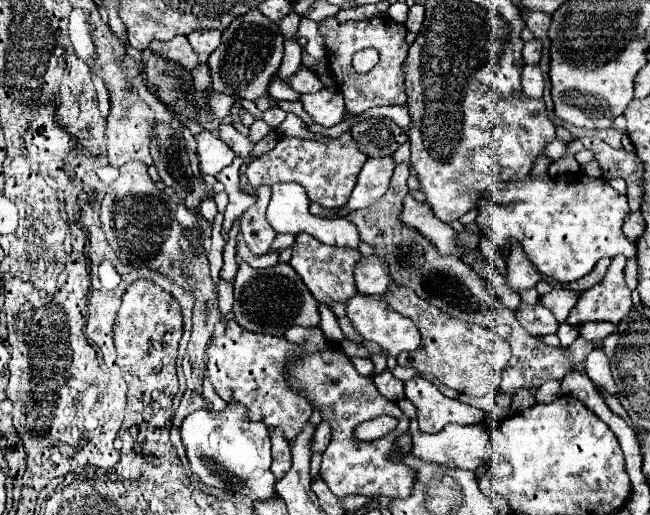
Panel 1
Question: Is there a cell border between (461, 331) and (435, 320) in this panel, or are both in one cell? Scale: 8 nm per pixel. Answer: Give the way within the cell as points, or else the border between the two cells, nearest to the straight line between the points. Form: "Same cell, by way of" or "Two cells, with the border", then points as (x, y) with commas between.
Same cell, by way of (446, 334)

